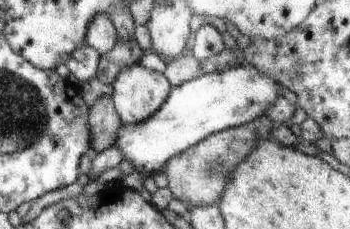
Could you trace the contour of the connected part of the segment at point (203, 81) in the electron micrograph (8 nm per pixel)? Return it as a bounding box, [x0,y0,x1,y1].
[114,63,280,177]

